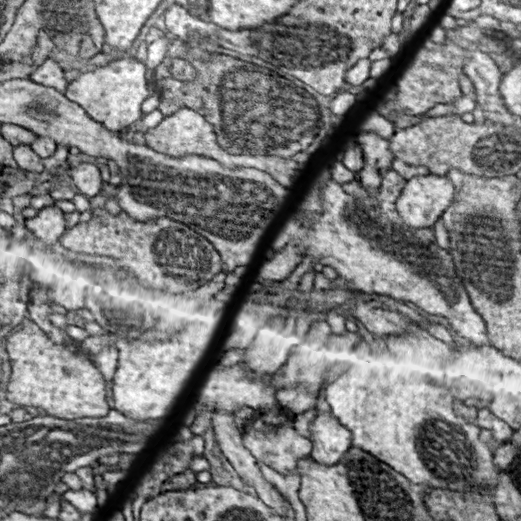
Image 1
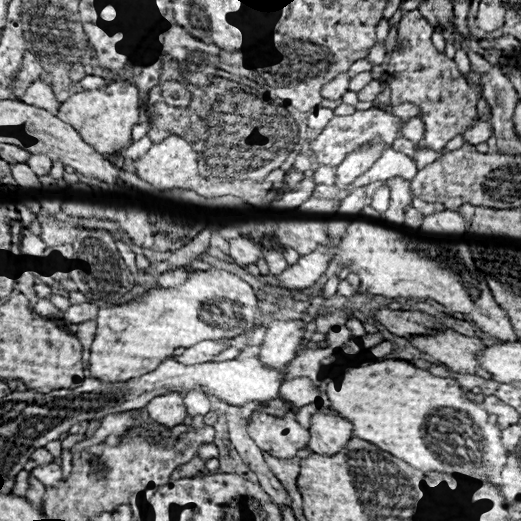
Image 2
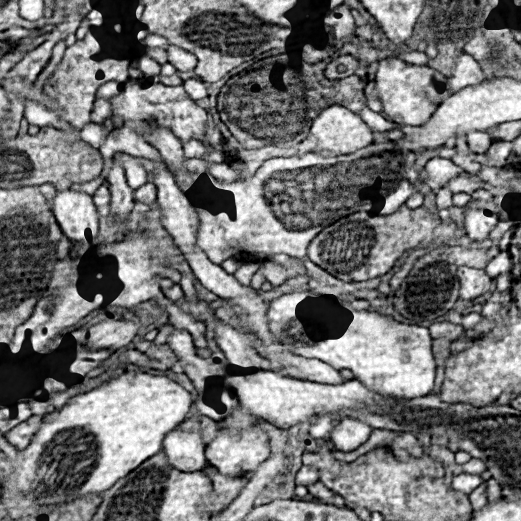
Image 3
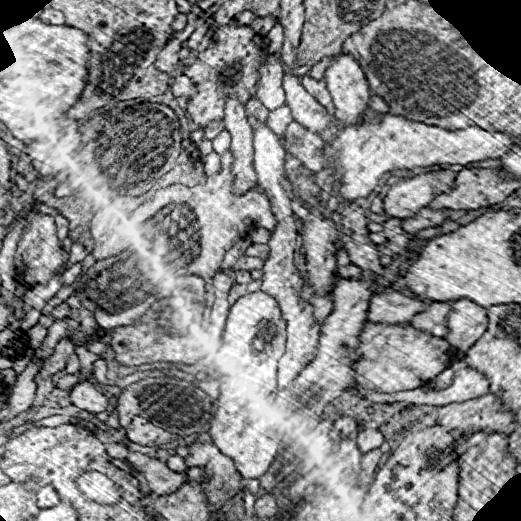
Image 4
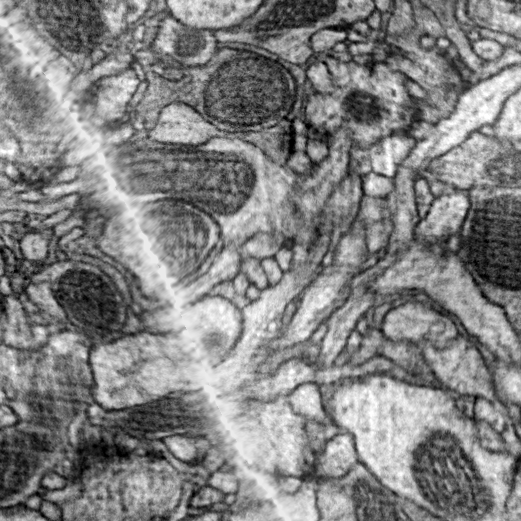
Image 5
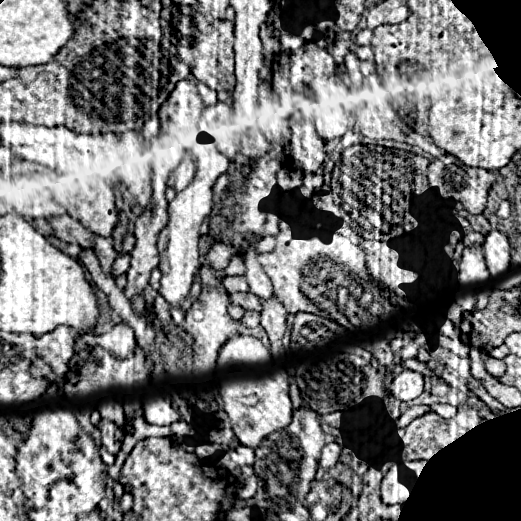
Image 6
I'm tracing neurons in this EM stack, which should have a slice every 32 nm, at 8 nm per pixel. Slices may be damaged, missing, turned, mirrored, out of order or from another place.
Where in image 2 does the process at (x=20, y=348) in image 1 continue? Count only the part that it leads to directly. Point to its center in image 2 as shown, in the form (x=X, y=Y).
(x=29, y=348)

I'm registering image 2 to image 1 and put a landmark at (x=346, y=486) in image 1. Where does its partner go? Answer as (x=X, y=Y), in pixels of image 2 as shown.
(x=344, y=475)

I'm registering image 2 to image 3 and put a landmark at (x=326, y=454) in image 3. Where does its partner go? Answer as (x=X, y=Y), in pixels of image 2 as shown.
(x=190, y=429)

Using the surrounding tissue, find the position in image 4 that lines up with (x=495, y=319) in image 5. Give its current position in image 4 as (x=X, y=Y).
(x=477, y=139)

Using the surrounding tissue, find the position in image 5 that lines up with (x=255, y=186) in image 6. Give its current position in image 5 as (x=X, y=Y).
(x=331, y=185)

